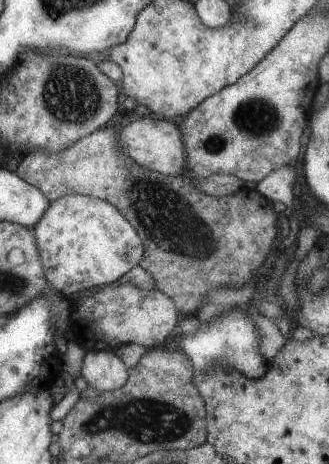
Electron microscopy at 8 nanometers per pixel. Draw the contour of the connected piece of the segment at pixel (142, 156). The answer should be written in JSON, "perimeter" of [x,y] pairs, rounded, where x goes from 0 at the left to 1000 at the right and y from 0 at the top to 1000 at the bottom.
{"perimeter":[[[453,248],[438,256],[401,261],[389,269],[359,272],[368,274],[368,319],[377,319],[377,330],[416,353],[520,379],[547,379],[568,364],[568,330],[544,269],[517,263],[517,259]]]}

